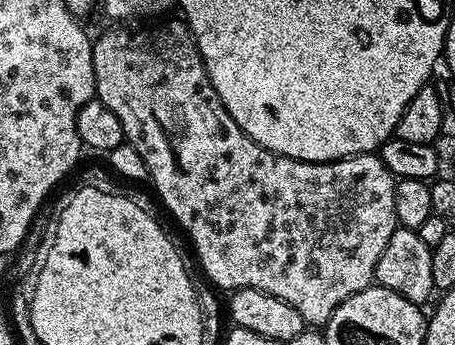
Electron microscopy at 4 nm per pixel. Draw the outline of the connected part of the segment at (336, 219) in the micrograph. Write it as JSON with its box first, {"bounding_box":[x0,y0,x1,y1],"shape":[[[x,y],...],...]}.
{"bounding_box":[92,21,399,327],"shape":[[[185,21],[166,22],[163,26],[154,26],[151,30],[129,30],[131,27],[126,24],[119,25],[114,30],[106,30],[99,38],[93,39],[92,64],[94,65],[94,88],[96,96],[116,116],[120,116],[120,124],[126,133],[126,142],[140,152],[148,171],[149,181],[154,181],[154,190],[158,198],[170,209],[170,214],[186,229],[188,237],[194,241],[194,250],[198,253],[198,262],[202,270],[211,278],[219,291],[233,292],[244,288],[256,288],[265,294],[276,296],[292,308],[300,312],[300,316],[311,327],[325,327],[326,321],[332,316],[332,312],[348,296],[360,292],[364,288],[375,285],[374,273],[376,264],[380,260],[380,252],[388,244],[392,232],[399,227],[396,216],[396,192],[394,174],[384,164],[384,160],[377,153],[353,154],[351,158],[338,158],[335,162],[305,162],[289,158],[283,154],[273,154],[266,150],[256,140],[252,140],[232,120],[228,108],[220,100],[216,88],[212,88],[212,80],[206,71],[204,60],[200,56],[200,48],[196,44],[194,34],[190,31]]]}

